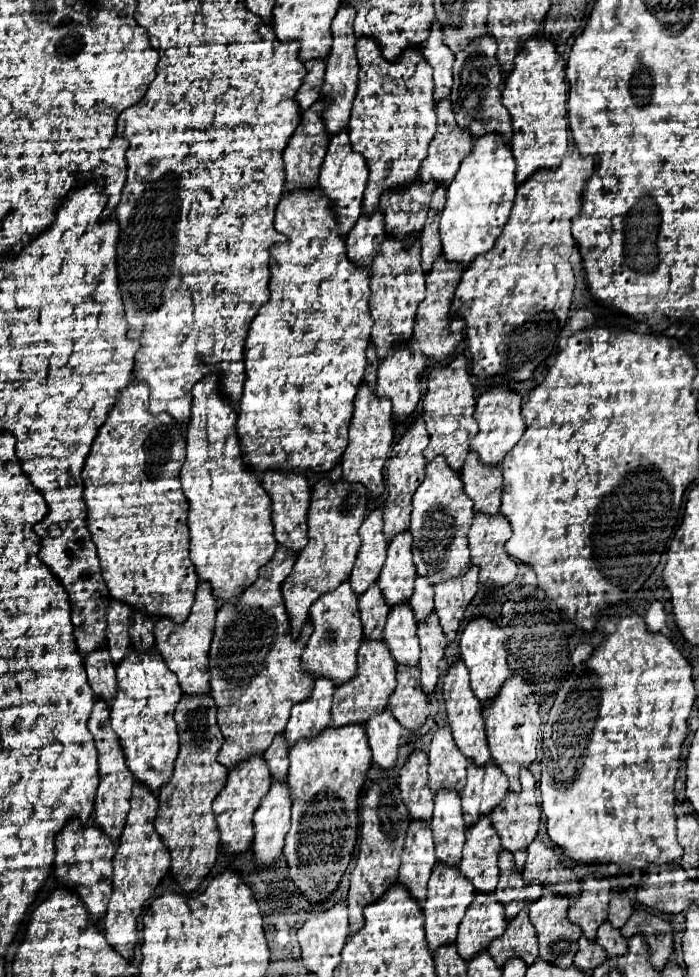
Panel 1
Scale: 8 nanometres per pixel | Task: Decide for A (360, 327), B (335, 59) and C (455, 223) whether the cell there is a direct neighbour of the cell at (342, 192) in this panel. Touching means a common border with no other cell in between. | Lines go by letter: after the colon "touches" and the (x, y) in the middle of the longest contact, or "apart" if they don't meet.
A: touches (333, 209)
B: touches (339, 132)
C: apart

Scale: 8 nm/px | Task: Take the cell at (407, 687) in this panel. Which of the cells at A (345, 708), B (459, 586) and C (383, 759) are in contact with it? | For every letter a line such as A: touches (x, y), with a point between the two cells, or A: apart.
A: touches (395, 686)
B: apart
C: touches (395, 718)

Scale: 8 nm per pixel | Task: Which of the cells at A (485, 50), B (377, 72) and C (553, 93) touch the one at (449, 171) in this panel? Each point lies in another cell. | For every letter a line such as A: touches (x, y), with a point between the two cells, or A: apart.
A: touches (464, 128)
B: touches (427, 151)
C: apart

